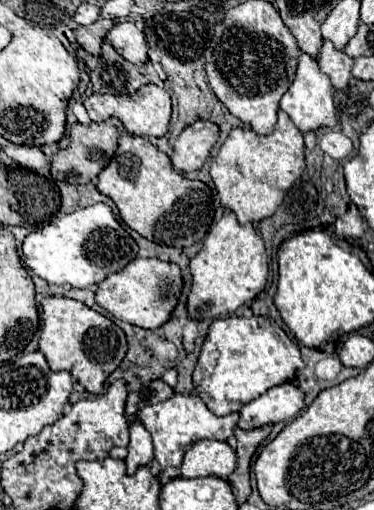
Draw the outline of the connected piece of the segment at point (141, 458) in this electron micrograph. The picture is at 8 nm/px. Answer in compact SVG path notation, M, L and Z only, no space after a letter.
M134 422L130 426L130 444L128 444L128 456L124 458L126 462L126 474L134 474L138 468L148 466L154 458L152 450L152 440L148 430L140 424Z

